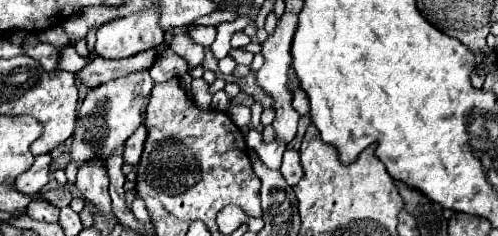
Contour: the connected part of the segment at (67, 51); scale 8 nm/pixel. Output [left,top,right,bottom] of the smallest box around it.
[59,44,89,74]

